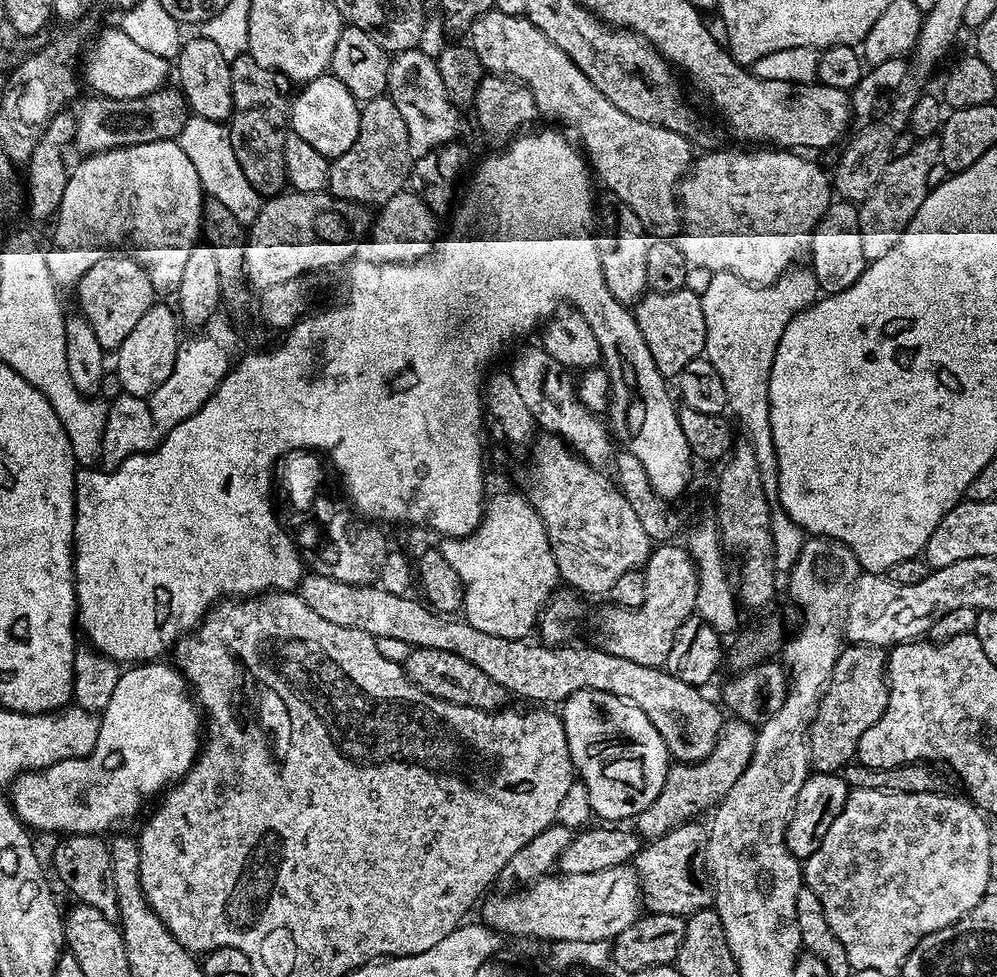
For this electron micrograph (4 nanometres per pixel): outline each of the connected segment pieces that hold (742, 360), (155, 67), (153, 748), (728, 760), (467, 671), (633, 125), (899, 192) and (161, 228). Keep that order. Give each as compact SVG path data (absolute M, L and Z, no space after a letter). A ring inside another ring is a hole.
M811 267L799 268L782 273L773 284L747 284L729 272L713 272L710 286L706 286L700 296L702 314L706 314L704 356L722 378L728 399L727 411L734 420L736 415L735 423L744 427L743 435L750 446L754 446L754 458L758 462L758 474L762 477L766 506L770 506L770 538L774 542L776 571L780 574L792 571L792 564L804 545L806 533L780 505L778 454L774 450L774 434L770 426L768 383L782 330L786 330L786 326L799 312L815 304L822 296L818 278L812 273Z
M123 27L108 28L95 40L96 37L91 41L82 60L82 80L92 87L93 93L115 100L142 98L169 83L170 61L158 54L150 54L150 50L138 46L138 42L134 42L134 38L130 38L130 34L126 34Z
M144 662L139 666L128 666L121 671L120 677L118 678L118 686L114 686L114 695L111 696L110 702L104 708L102 715L100 716L100 729L98 730L98 742L94 742L94 750L90 753L89 756L84 756L81 760L59 760L57 764L51 764L48 768L43 770L33 770L30 772L21 772L15 780L11 781L10 784L10 799L12 802L12 808L16 812L16 816L20 819L20 823L27 826L29 829L37 828L40 832L60 832L59 834L67 834L69 836L77 836L78 834L86 834L87 836L98 836L101 834L111 833L113 830L111 828L116 828L119 824L124 824L127 820L132 820L140 812L140 807L147 802L151 796L159 797L161 793L165 791L173 782L180 780L190 771L193 764L196 762L197 756L200 755L200 750L202 747L202 709L194 699L193 693L190 691L190 685L187 680L184 679L184 676L180 673L179 668L173 666L171 663L164 664L165 662Z
M725 719L718 738L706 758L693 764L676 762L669 767L666 782L662 782L662 794L658 794L658 798L654 798L654 802L650 802L646 810L642 810L634 817L635 831L645 841L656 840L670 829L699 817L696 816L699 812L707 813L715 809L720 799L730 790L730 786L738 782L738 778L742 776L742 770L746 770L754 752L756 733L757 729L744 720Z
M412 648L404 661L404 672L426 694L434 698L442 698L446 702L454 702L458 706L470 706L478 710L495 712L509 703L510 694L490 674L478 670L478 666L466 662L466 658L458 654L450 654L450 650L434 650L433 648Z
M495 10L482 14L473 22L470 29L470 46L478 54L478 58L482 62L485 70L492 74L503 74L520 82L520 84L528 87L533 95L534 102L537 103L537 110L541 117L549 116L557 125L563 126L565 129L573 128L576 131L575 139L578 141L579 147L582 149L591 171L594 173L595 179L600 180L608 187L607 191L616 199L621 200L626 206L630 206L630 210L634 210L634 214L638 214L638 218L644 224L644 227L656 234L672 234L677 231L676 223L679 225L682 220L682 212L678 207L678 185L685 176L688 175L689 168L694 163L694 155L692 156L692 144L688 141L689 137L682 132L674 130L666 130L662 126L654 126L650 122L638 122L638 118L630 118L630 114L622 114L622 110L618 110L618 106L614 106L614 102L610 102L606 98L606 94L602 94L602 90L598 90L598 86L594 86L594 82L590 82L590 78L586 78L586 74L582 74L582 70L578 70L578 66L574 66L574 62L570 62L570 58L562 50L558 50L558 46L554 46L554 42L550 42L550 38L546 38L546 34L542 34L542 30L538 30L538 26L534 26L534 22L530 22L527 16L515 16L514 14L502 14Z
M925 136L917 139L914 150L901 156L895 155L882 170L882 178L878 178L878 186L859 205L860 229L862 230L862 254L865 261L871 262L882 258L882 254L894 250L898 238L912 225L914 214L928 197L929 186L926 177L934 166L940 163L940 141L936 136Z
M159 140L158 142L146 142L138 146L126 146L125 148L111 148L105 152L93 152L83 157L77 168L71 169L68 181L66 182L66 194L62 194L62 206L54 217L54 225L56 224L56 233L52 236L52 249L47 249L46 255L48 265L52 271L52 275L56 277L56 283L61 289L71 289L82 278L82 274L86 274L86 270L90 270L90 266L94 266L94 262L98 262L109 250L120 250L123 244L140 244L146 246L149 242L178 242L178 244L186 244L190 242L190 238L201 239L201 218L203 210L203 202L206 193L200 186L198 178L198 170L194 170L194 162L190 162L190 158L186 158L186 154L180 149L176 140Z

